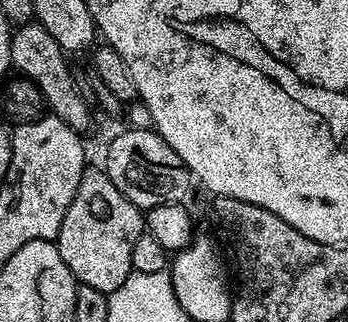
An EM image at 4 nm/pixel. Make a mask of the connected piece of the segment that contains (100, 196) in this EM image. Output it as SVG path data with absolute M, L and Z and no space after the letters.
M88 167L81 178L81 186L77 186L77 194L65 210L65 218L61 222L61 230L57 237L59 253L65 258L65 266L75 275L76 281L85 286L93 286L93 290L101 290L108 294L116 292L132 274L133 242L145 231L145 216L137 205L125 198L117 186L110 181L102 167Z

